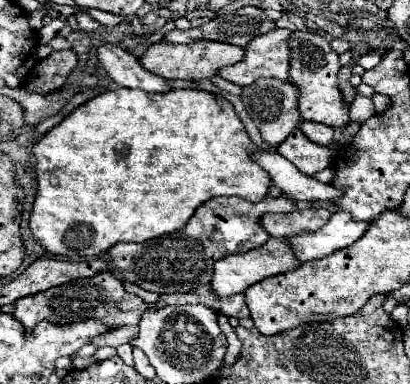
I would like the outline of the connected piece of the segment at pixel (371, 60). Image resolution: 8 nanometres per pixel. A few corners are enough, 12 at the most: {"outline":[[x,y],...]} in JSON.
{"outline":[[370,51],[359,60],[365,70],[380,62],[386,52]]}

